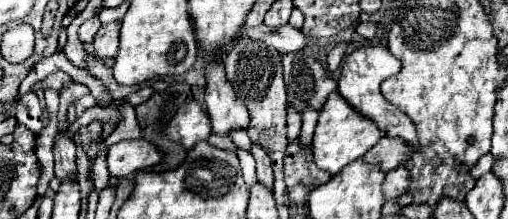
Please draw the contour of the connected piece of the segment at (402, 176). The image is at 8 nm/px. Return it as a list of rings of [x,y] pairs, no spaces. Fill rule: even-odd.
[[[405,167],[391,169],[383,181],[383,195],[385,199],[395,199],[397,195],[405,193],[409,185],[409,173]]]

